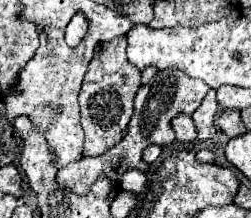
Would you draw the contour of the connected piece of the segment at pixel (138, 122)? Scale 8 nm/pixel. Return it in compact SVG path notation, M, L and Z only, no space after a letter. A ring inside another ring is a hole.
M159 71L147 85L143 85L135 95L135 113L127 125L127 135L123 141L113 145L107 153L97 157L83 157L83 161L77 161L75 165L67 165L59 169L57 183L71 189L77 195L89 193L91 185L97 181L97 177L123 177L129 169L141 169L143 173L151 173L153 167L141 159L141 151L149 145L169 145L175 141L175 133L171 127L171 119L177 115L191 115L203 97L207 95L209 87L203 81L195 81L191 77L183 77L183 73L175 71Z

